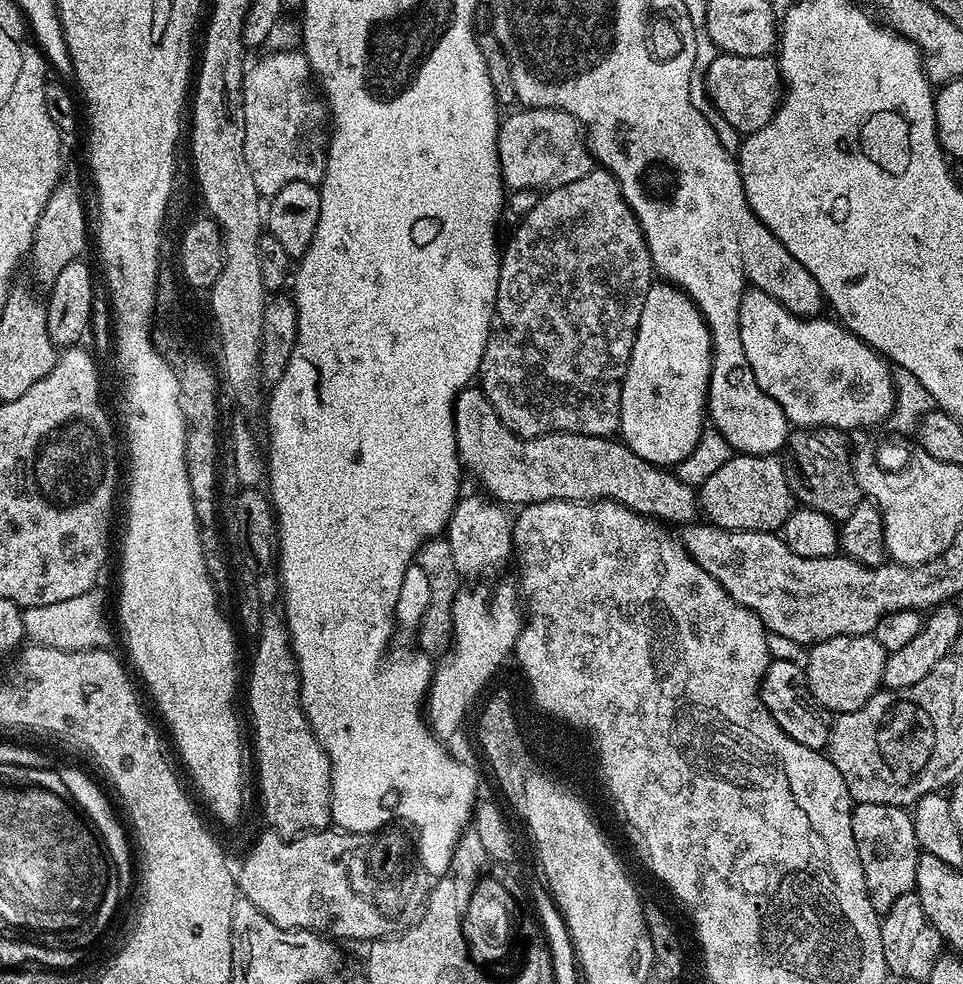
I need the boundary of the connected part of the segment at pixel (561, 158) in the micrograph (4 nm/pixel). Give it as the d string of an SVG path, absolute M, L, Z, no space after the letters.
M525 107L520 111L524 112L512 112L503 117L496 134L500 176L509 189L561 188L593 172L594 157L586 133L573 116L557 108Z

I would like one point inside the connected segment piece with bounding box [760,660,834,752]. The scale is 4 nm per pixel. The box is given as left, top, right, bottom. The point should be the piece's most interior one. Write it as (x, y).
(784, 689)

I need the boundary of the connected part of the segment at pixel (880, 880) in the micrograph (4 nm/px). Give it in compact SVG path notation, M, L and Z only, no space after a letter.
M856 804L852 809L852 829L858 858L866 874L870 902L876 912L886 913L898 898L902 898L902 894L916 887L922 849L914 834L912 813L898 804Z

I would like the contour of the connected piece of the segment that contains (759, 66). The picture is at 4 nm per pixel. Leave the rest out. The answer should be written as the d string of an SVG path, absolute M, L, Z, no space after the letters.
M716 54L708 68L706 81L708 96L714 102L718 114L730 122L741 134L751 134L762 130L772 120L772 115L780 106L782 81L780 65L771 55L730 56Z

